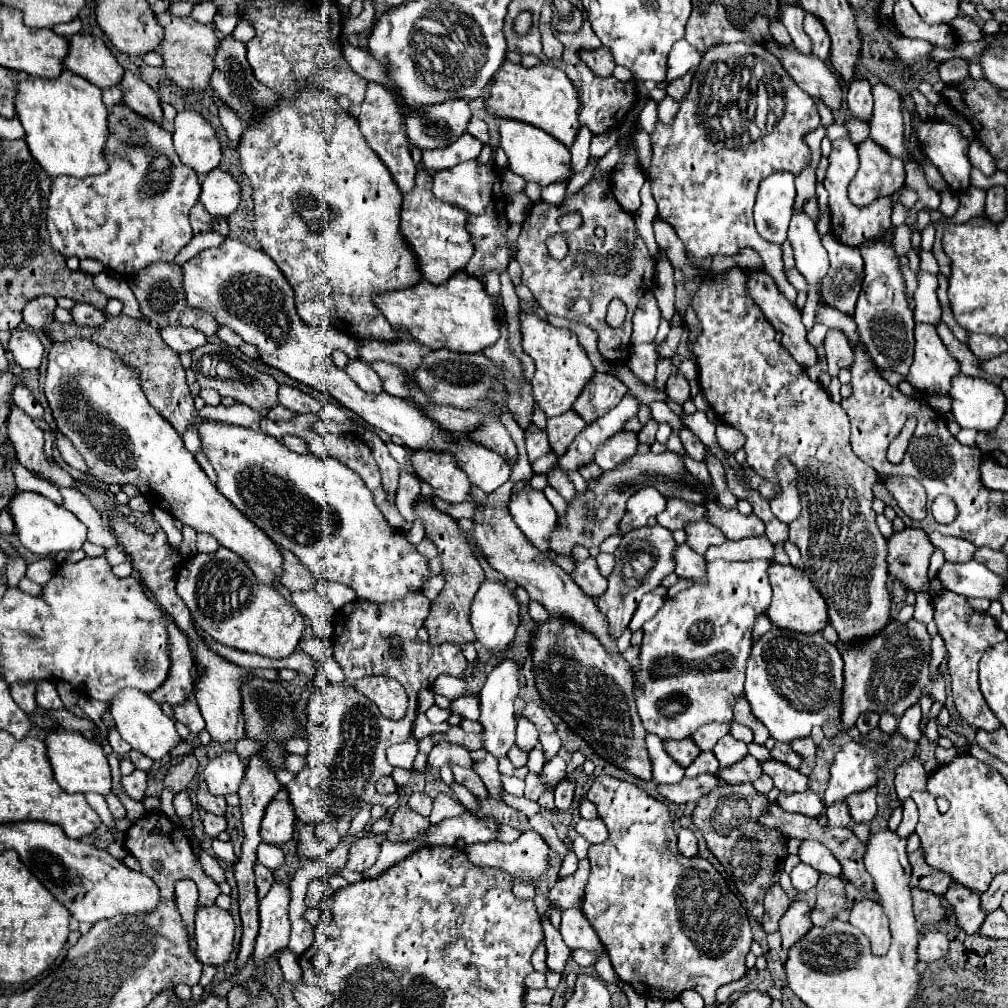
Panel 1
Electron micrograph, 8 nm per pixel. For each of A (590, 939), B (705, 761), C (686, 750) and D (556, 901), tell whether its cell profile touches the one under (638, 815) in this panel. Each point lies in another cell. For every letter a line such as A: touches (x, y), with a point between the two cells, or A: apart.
A: touches (593, 927)
B: apart
C: apart
D: touches (586, 882)

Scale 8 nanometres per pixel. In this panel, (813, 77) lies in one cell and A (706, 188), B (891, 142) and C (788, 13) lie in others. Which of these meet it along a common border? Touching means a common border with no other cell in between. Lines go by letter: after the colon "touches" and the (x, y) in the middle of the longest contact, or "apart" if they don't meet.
A: touches (786, 71)
B: apart
C: touches (800, 50)

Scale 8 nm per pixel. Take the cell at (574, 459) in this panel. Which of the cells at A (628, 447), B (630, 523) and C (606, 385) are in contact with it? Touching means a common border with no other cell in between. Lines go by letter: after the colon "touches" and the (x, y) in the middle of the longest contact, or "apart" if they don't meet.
A: touches (603, 442)
B: apart
C: touches (608, 410)

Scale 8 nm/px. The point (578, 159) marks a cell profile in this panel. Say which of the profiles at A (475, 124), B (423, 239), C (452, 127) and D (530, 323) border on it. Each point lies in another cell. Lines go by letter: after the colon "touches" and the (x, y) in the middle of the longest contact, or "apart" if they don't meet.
A: apart
B: apart
C: apart
D: apart

